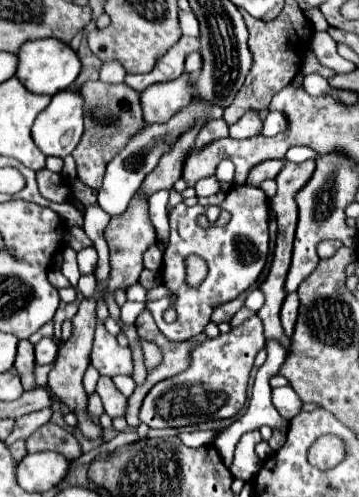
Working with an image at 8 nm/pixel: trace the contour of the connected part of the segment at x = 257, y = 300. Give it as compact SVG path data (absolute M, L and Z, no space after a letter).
M253 289L245 299L245 307L251 311L259 311L261 305L263 305L263 293L259 289Z

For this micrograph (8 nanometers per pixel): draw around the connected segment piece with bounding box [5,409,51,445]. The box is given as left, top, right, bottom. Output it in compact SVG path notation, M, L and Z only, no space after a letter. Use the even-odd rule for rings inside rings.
M41 409L41 411L27 413L27 415L15 419L15 427L13 427L11 435L5 439L5 443L11 445L11 443L15 443L19 439L27 439L35 429L39 429L49 419L51 419L51 409Z

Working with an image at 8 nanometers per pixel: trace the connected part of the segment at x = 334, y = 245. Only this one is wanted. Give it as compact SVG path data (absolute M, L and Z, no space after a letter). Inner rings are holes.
M327 239L327 241L321 241L321 243L317 245L317 253L319 253L319 257L331 257L339 247L341 247L341 241L337 241L337 239Z

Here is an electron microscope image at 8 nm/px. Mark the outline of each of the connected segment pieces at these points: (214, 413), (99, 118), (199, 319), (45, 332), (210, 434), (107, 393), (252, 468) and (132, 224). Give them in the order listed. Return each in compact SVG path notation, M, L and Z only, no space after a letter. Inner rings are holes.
M259 317L245 320L237 329L231 329L229 333L219 335L217 339L207 339L193 351L193 363L187 371L153 385L141 405L139 419L151 429L161 429L195 425L209 419L213 421L235 417L245 405L249 371L265 343L263 324Z
M87 81L81 85L79 93L83 95L83 117L85 131L79 145L73 151L73 159L77 163L77 177L87 187L99 191L103 183L103 171L109 163L111 155L117 155L127 143L127 139L143 127L143 113L139 105L139 93L125 83L103 83L103 81Z
M235 185L227 193L225 201L221 205L195 205L187 207L185 203L179 203L171 215L171 235L169 243L163 253L163 267L161 267L161 281L169 289L171 295L175 295L175 309L179 313L175 323L165 323L163 321L163 311L171 305L171 297L163 297L159 301L147 303L147 309L153 313L153 319L159 327L159 331L171 339L171 341L187 341L193 335L205 331L205 327L211 323L213 309L235 299L239 293L243 293L249 285L253 285L259 277L259 273L265 267L267 261L267 251L269 251L269 201L263 189L253 187L253 185ZM221 211L231 213L231 221L223 227L215 225L219 219ZM199 215L205 215L209 221L209 227L201 227L197 223ZM187 255L199 255L207 261L209 273L205 281L197 287L191 289L185 283L185 265L183 259Z
M47 323L47 325L43 325L43 327L41 327L41 329L35 333L35 335L31 335L31 337L29 337L29 341L31 341L31 343L37 343L37 341L41 341L43 337L49 337L49 339L53 339L55 344L58 346L61 343L61 341L57 339L55 335L53 335L53 323Z
M216 429L207 431L196 430L195 432L182 432L179 434L179 438L182 443L188 447L197 448L202 445L211 444L216 432Z
M101 377L97 383L97 393L103 399L105 413L115 419L115 417L125 417L125 407L127 407L127 398L113 385L109 377Z
M251 431L241 435L237 449L235 449L235 461L231 465L231 473L237 479L249 481L257 475L257 471L261 469L261 459L255 453L255 445L261 441L259 431Z
M136 194L130 201L129 206L123 214L116 216L115 220L110 220L105 229L105 240L111 253L111 277L107 281L109 291L115 291L117 287L127 289L135 281L139 281L139 275L143 271L143 251L157 241L155 237L155 227L151 224L148 215L148 199Z

